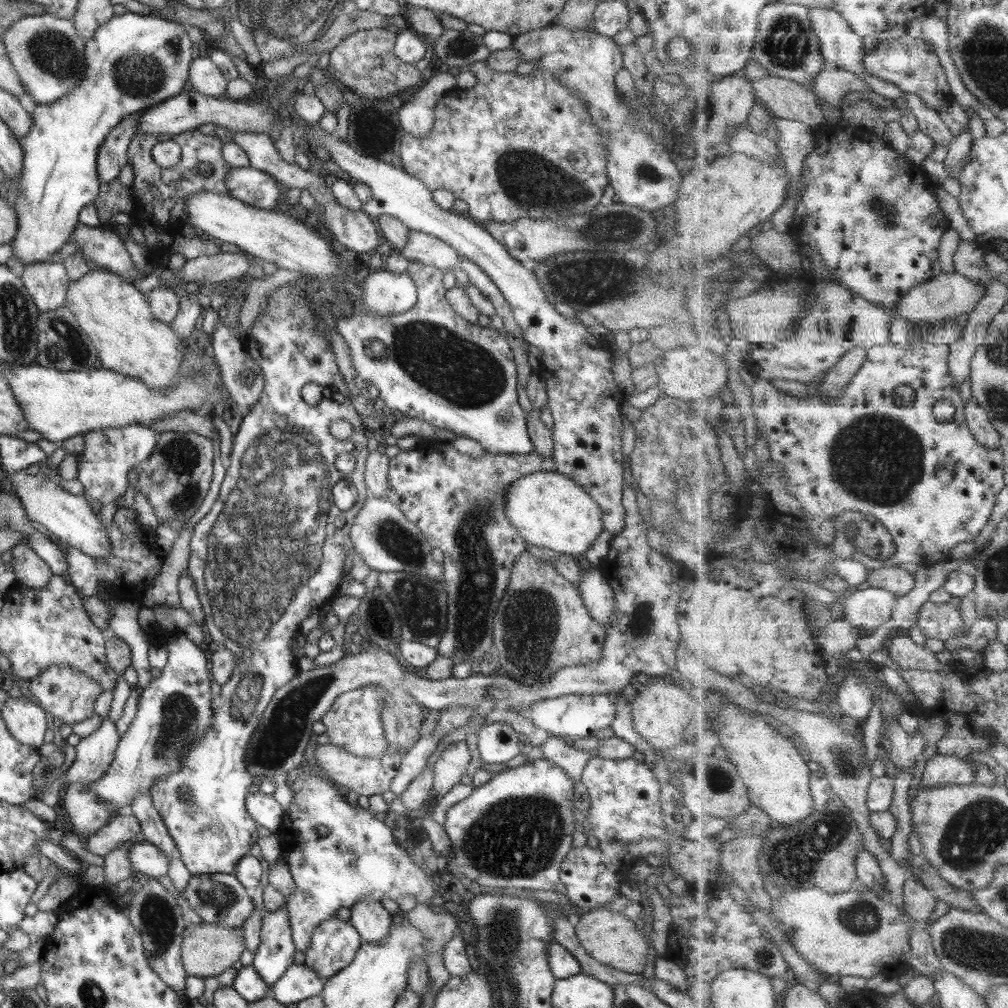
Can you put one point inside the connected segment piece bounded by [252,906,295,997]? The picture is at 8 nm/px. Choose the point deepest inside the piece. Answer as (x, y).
(273, 956)

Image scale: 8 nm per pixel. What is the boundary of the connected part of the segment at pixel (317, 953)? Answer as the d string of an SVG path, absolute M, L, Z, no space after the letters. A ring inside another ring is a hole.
M329 917L311 935L309 949L304 953L305 967L325 982L352 962L360 944L359 934L349 922Z

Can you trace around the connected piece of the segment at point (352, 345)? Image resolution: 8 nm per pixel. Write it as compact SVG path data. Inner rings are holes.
M409 261L406 273L416 288L415 304L407 312L394 314L393 316L376 316L375 314L358 316L351 313L346 316L337 313L335 316L336 332L341 335L341 338L343 338L349 348L356 376L361 378L361 382L368 380L371 385L378 389L378 396L384 401L387 408L397 410L397 412L401 412L403 416L409 418L419 418L435 428L445 428L445 430L457 435L459 439L471 439L481 445L488 454L531 454L533 446L527 435L523 410L517 403L515 364L513 363L513 354L507 341L497 333L497 329L491 326L482 327L476 323L469 324L466 320L463 320L462 316L454 314L454 310L451 310L445 298L446 288L443 288L441 284L444 271L434 266L424 265L422 262Z

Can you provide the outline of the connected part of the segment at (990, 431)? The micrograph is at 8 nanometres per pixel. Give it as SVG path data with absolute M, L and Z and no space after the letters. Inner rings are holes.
M974 398L966 402L966 426L971 428L971 433L977 442L989 449L999 449L1004 443L1002 435L997 431L987 414L987 411Z

